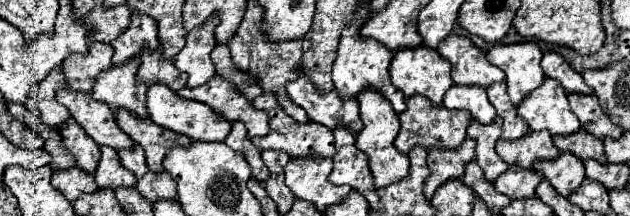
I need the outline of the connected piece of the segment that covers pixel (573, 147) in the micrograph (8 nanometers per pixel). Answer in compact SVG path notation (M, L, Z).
M580 129L576 135L570 135L570 137L554 137L554 145L558 147L560 153L574 153L580 161L594 159L594 161L606 163L602 141L586 133L584 129Z

